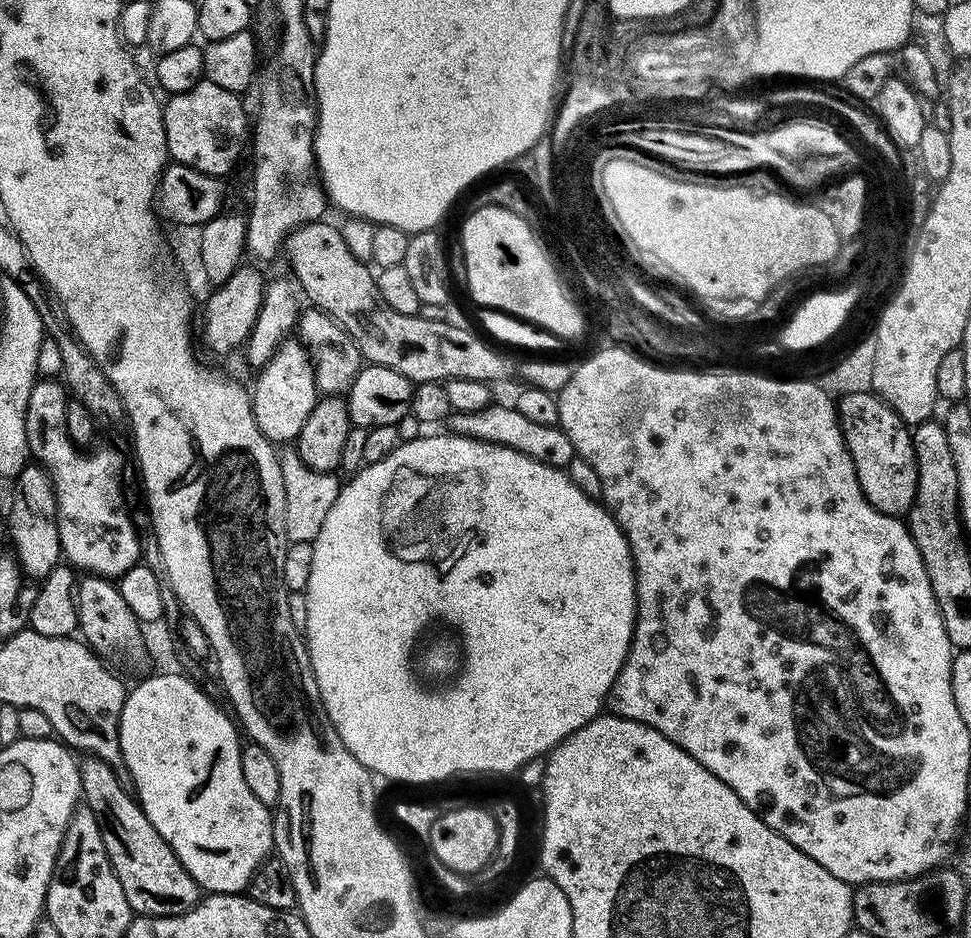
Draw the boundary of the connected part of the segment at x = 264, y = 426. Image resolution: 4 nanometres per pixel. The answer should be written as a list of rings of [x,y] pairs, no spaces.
[[[289,338],[280,344],[270,362],[264,364],[255,375],[256,385],[251,385],[250,395],[258,430],[280,446],[284,446],[287,440],[295,441],[318,401],[316,367],[312,364],[308,349],[299,339]]]

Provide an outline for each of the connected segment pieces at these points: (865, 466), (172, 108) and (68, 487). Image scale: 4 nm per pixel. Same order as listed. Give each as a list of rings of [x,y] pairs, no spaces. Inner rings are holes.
[[[871,390],[841,395],[838,415],[844,441],[854,462],[858,486],[862,486],[862,494],[887,516],[907,517],[915,500],[918,482],[913,433],[909,425]]]
[[[205,78],[190,90],[169,95],[167,100],[163,110],[169,157],[202,174],[228,178],[236,164],[236,155],[243,144],[245,147],[250,132],[250,112],[248,116],[240,101],[243,99],[230,90],[222,90],[222,86],[214,86],[214,82]]]
[[[37,379],[36,384],[30,390],[30,406],[26,406],[28,447],[35,463],[43,465],[52,479],[54,494],[58,502],[56,521],[63,559],[81,573],[119,578],[136,566],[142,556],[142,536],[136,533],[136,524],[132,521],[131,514],[128,513],[128,500],[124,497],[124,456],[116,448],[92,446],[87,450],[81,450],[66,430],[68,401],[65,385],[59,379]]]

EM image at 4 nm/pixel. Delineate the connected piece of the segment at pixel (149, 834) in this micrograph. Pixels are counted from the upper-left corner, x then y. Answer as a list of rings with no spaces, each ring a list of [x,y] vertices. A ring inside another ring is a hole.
[[[85,755],[80,760],[80,789],[85,805],[94,814],[98,821],[98,828],[102,832],[103,845],[106,846],[107,856],[122,885],[122,892],[130,903],[131,910],[140,916],[173,916],[184,913],[197,903],[202,896],[202,890],[194,878],[181,864],[181,860],[173,852],[165,839],[158,834],[158,830],[151,826],[150,820],[140,808],[139,801],[125,786],[122,787],[119,773],[115,772],[108,763],[98,759],[97,756]]]

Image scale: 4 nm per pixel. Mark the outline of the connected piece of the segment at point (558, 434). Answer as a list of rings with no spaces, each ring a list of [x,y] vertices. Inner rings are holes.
[[[493,402],[482,410],[453,412],[448,417],[446,424],[447,427],[452,427],[449,429],[455,435],[485,440],[491,444],[501,444],[561,470],[567,469],[568,463],[576,457],[574,442],[570,442],[570,438],[566,436],[563,430],[558,426],[542,426],[527,419],[523,414],[518,414],[518,410],[511,403]]]

